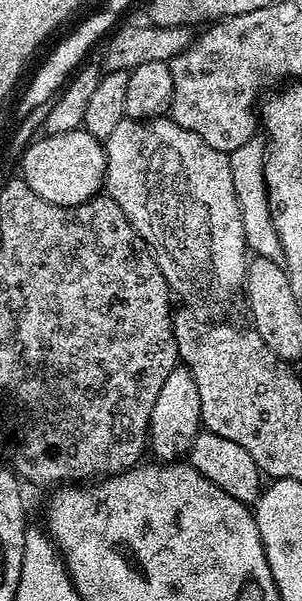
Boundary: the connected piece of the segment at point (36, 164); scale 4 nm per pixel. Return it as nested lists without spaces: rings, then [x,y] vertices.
[[[85,129],[68,130],[62,134],[45,134],[31,141],[19,158],[21,164],[20,177],[43,200],[56,206],[78,206],[88,198],[96,198],[102,193],[105,185],[105,148],[102,139],[91,136]]]

